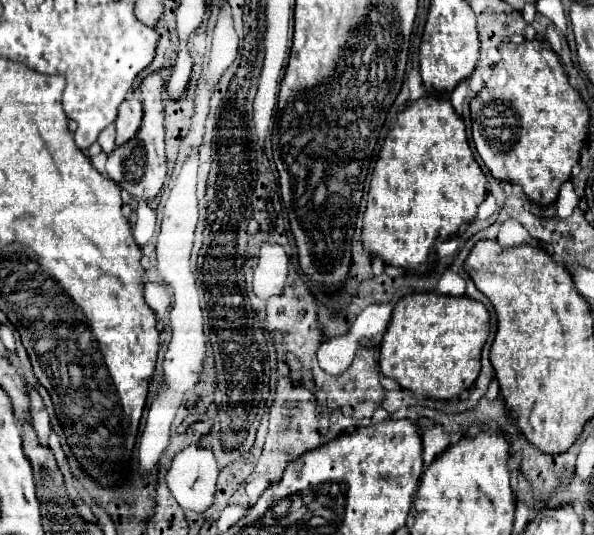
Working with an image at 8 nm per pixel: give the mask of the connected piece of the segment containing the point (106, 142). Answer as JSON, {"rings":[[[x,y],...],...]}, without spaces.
{"rings":[[[110,124],[110,126],[106,126],[106,130],[102,130],[102,134],[98,136],[98,144],[102,146],[102,150],[104,150],[104,154],[108,154],[108,152],[112,152],[114,150],[114,124]]]}

